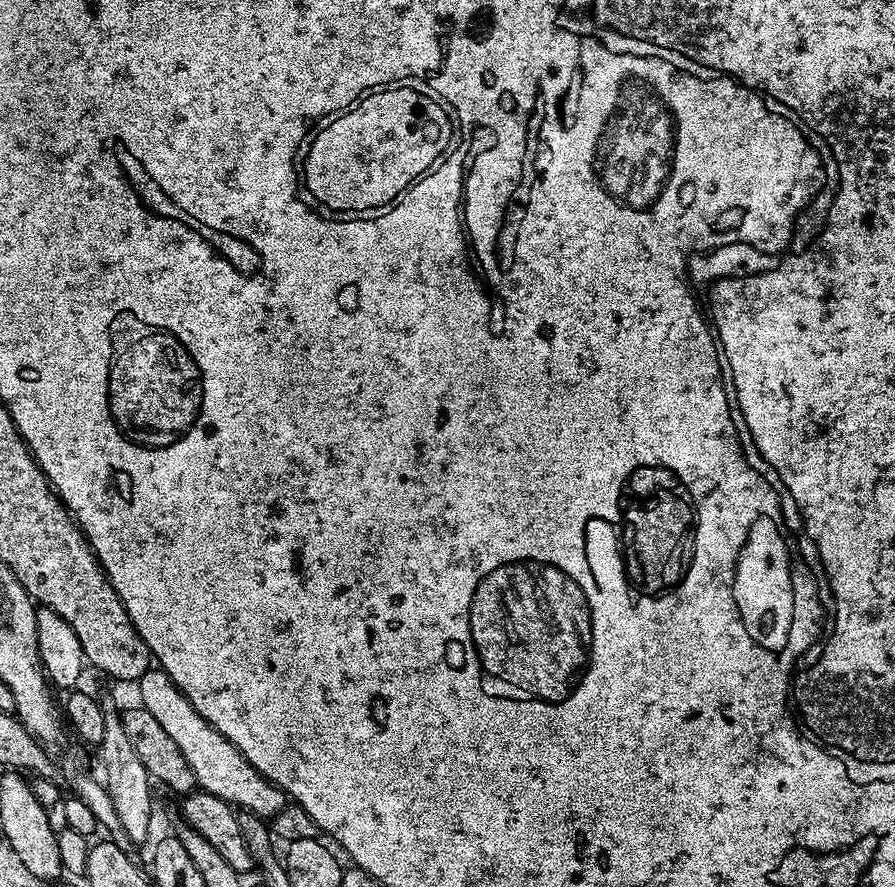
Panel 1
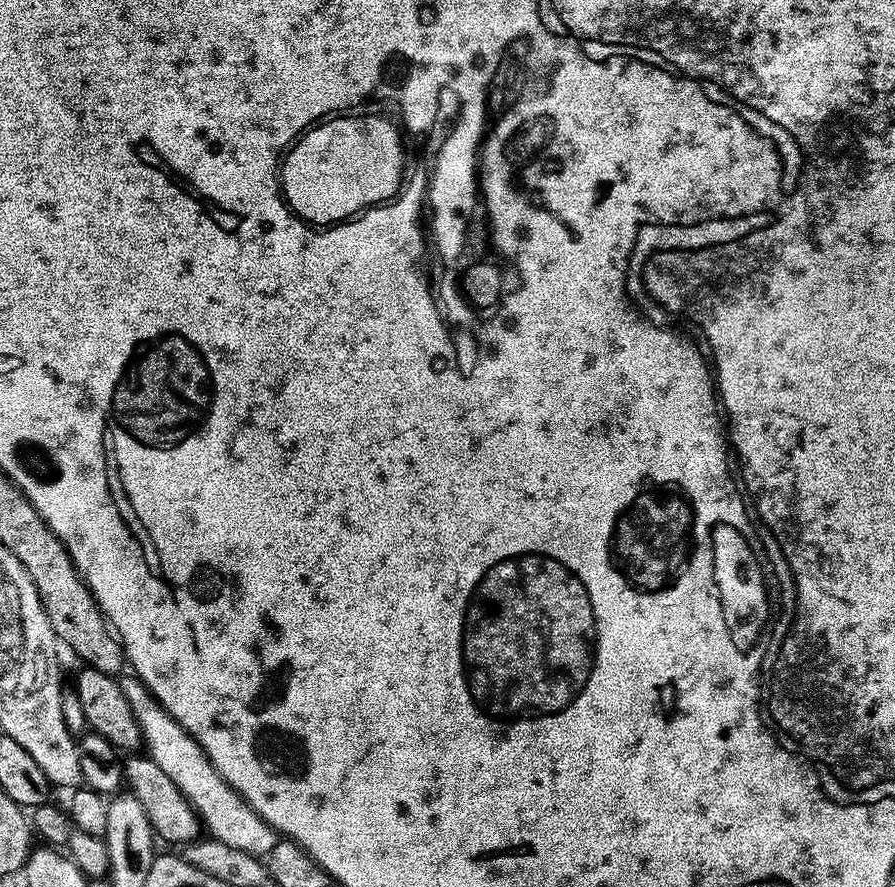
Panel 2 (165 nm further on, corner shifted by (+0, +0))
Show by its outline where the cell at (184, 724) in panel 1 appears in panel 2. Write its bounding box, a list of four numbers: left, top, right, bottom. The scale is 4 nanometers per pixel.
[119,675,278,857]

